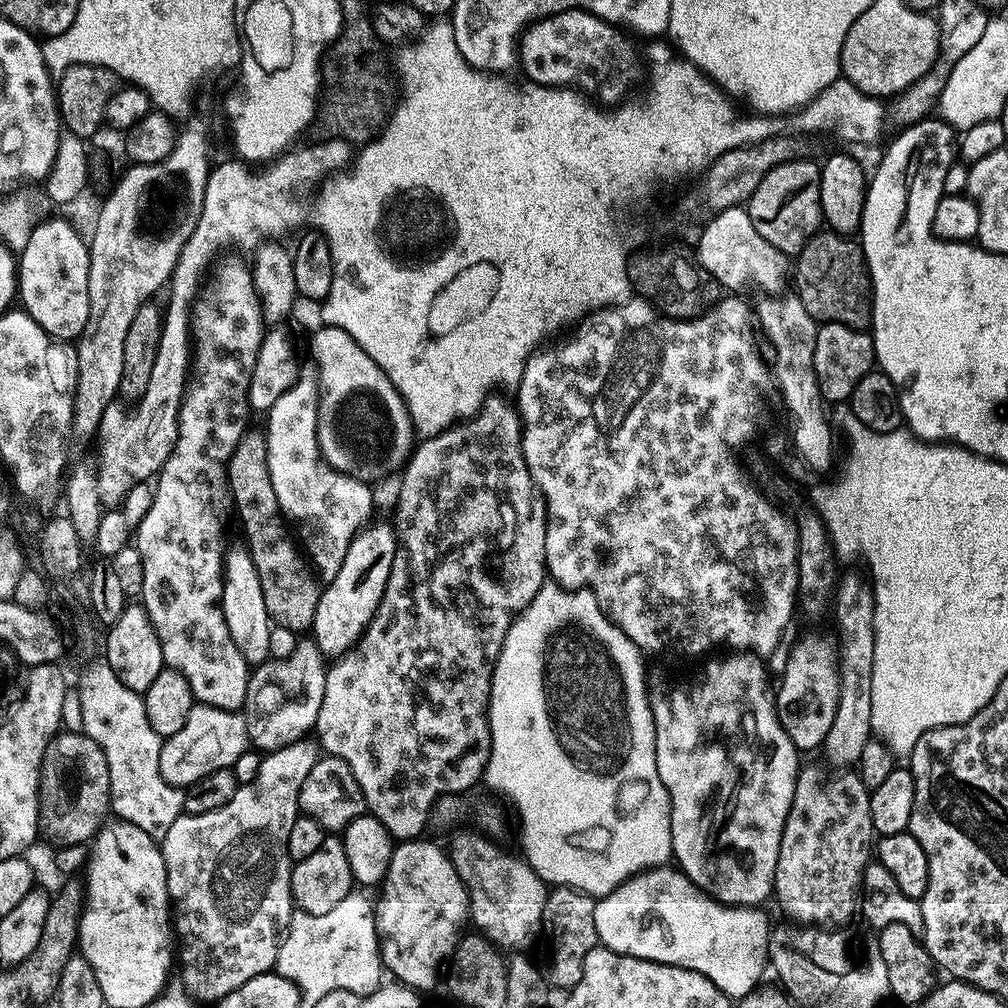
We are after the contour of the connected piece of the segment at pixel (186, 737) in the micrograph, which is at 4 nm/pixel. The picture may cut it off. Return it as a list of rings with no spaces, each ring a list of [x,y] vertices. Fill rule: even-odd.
[[[193,703],[186,726],[167,737],[160,746],[160,769],[168,784],[187,786],[206,778],[214,770],[232,768],[239,756],[249,751],[246,722],[240,712],[227,712],[209,704]]]

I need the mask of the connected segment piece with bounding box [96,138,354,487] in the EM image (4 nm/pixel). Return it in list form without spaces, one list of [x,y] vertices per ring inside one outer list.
[[[324,138],[321,144],[312,144],[309,148],[300,148],[297,152],[291,152],[289,151],[287,154],[281,155],[279,158],[271,161],[267,166],[261,167],[264,168],[261,172],[251,172],[248,169],[251,167],[240,158],[235,158],[236,160],[224,160],[217,168],[215,165],[209,171],[208,181],[206,182],[206,194],[202,202],[202,214],[198,218],[194,234],[190,234],[190,238],[182,246],[182,254],[172,271],[172,279],[170,281],[172,293],[168,296],[168,308],[166,307],[166,311],[164,312],[162,338],[159,339],[159,348],[155,354],[154,369],[153,373],[150,374],[150,383],[146,386],[146,391],[142,398],[135,403],[133,407],[135,410],[128,410],[125,405],[120,404],[118,409],[116,409],[116,416],[108,416],[107,409],[102,416],[102,422],[99,423],[99,430],[96,435],[98,487],[104,485],[104,440],[112,440],[112,424],[116,424],[116,428],[120,428],[120,432],[128,432],[128,436],[132,436],[132,432],[136,432],[136,444],[160,444],[160,448],[168,448],[171,451],[174,448],[174,442],[177,441],[177,414],[180,412],[191,365],[190,313],[192,311],[192,302],[198,295],[206,271],[217,255],[217,253],[215,254],[216,247],[219,244],[250,244],[252,246],[261,237],[283,237],[283,232],[290,231],[300,220],[300,204],[292,197],[292,191],[295,188],[302,187],[303,184],[314,183],[319,176],[325,175],[324,177],[327,177],[329,174],[343,169],[345,167],[343,164],[348,159],[349,163],[354,156],[353,149],[350,147],[348,141],[339,138]]]

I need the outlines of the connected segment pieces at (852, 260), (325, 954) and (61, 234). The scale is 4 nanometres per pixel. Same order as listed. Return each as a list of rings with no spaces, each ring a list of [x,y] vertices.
[[[831,230],[817,232],[808,239],[803,253],[795,257],[794,278],[795,274],[795,295],[805,302],[810,301],[811,314],[816,321],[845,324],[861,330],[871,329],[872,277],[868,274],[864,249],[855,239]]]
[[[352,891],[327,914],[315,916],[309,912],[293,911],[292,922],[286,929],[286,935],[280,941],[280,953],[276,956],[275,971],[298,985],[305,1001],[321,1000],[334,990],[346,990],[359,996],[369,996],[371,992],[381,987],[382,961],[380,938],[376,934],[376,913],[373,901],[371,899],[368,901],[360,892],[363,891]]]
[[[64,220],[37,223],[24,249],[18,253],[18,300],[42,330],[54,340],[75,341],[90,318],[89,245]]]

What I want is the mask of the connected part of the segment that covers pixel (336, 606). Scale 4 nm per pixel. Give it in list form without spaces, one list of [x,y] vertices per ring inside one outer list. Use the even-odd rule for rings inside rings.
[[[391,523],[374,524],[365,526],[356,533],[350,542],[350,550],[346,550],[346,559],[338,569],[338,574],[334,574],[334,578],[323,585],[318,598],[310,636],[325,658],[339,658],[350,651],[374,618],[378,602],[382,602],[397,542]]]

